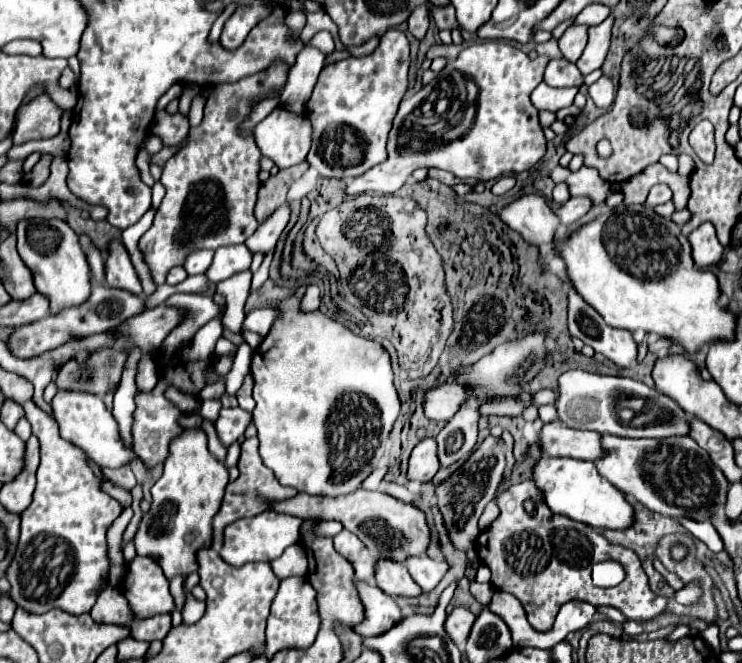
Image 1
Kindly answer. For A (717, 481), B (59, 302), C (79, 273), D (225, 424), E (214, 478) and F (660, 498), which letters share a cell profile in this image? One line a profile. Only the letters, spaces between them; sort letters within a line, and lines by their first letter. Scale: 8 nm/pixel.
A F
B C
D
E

